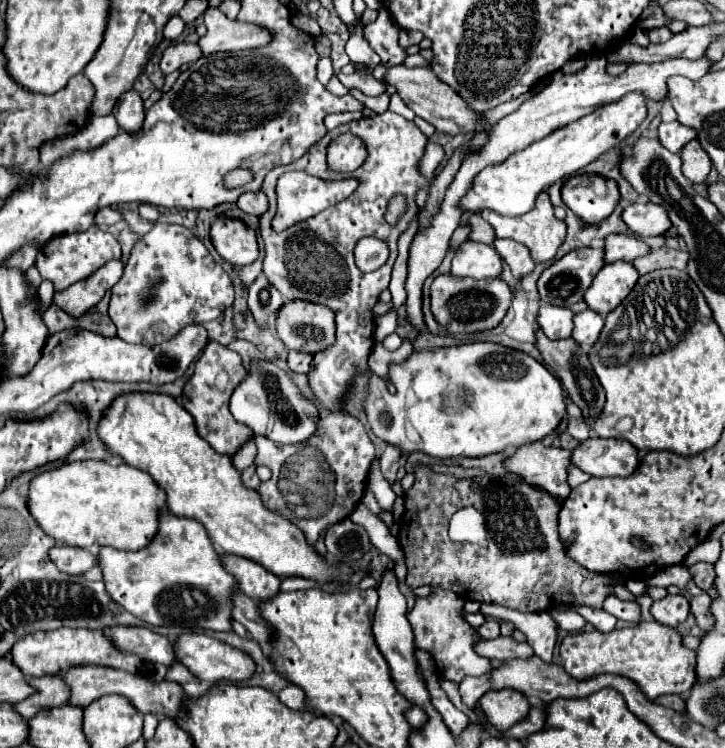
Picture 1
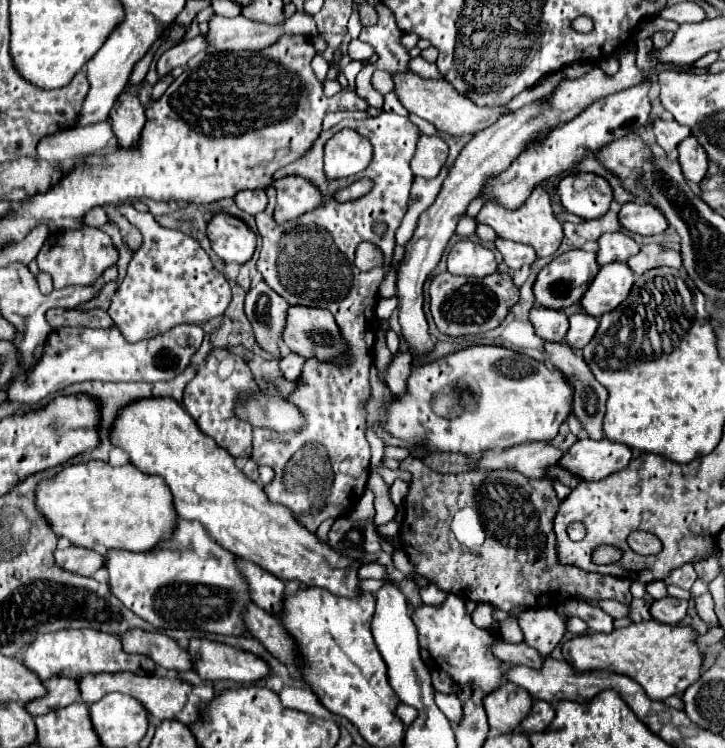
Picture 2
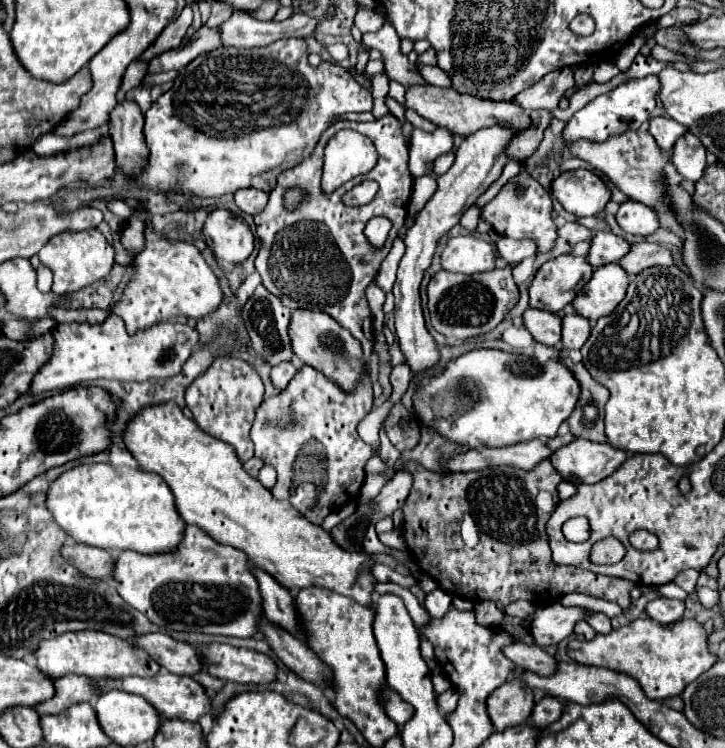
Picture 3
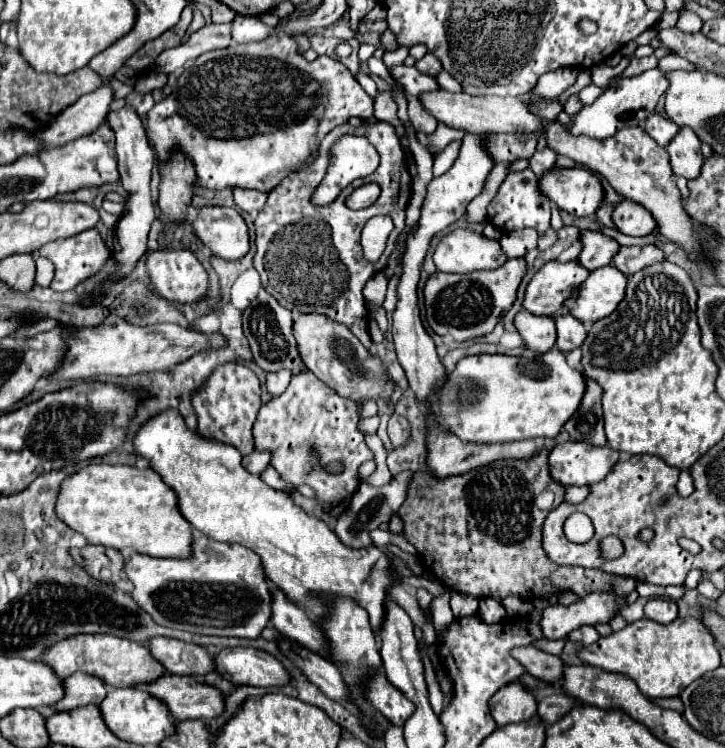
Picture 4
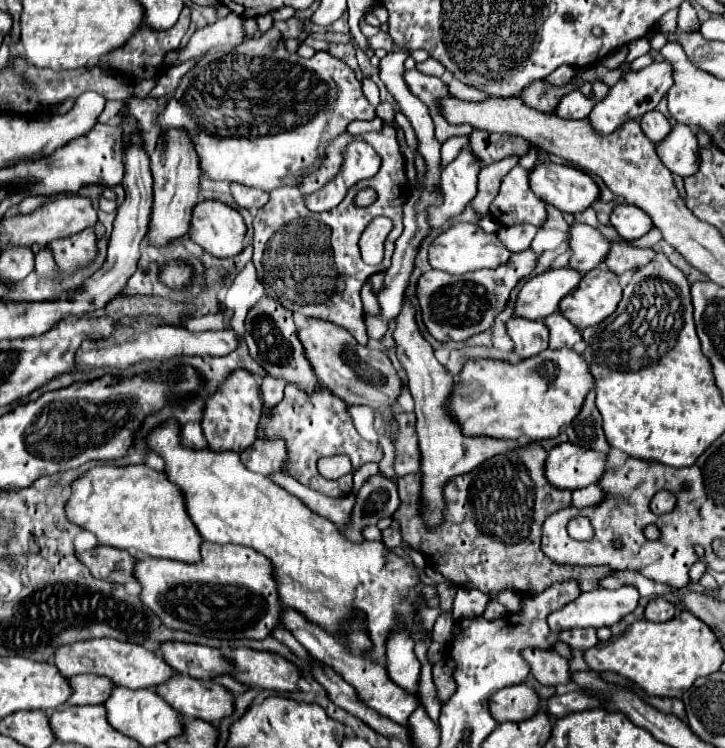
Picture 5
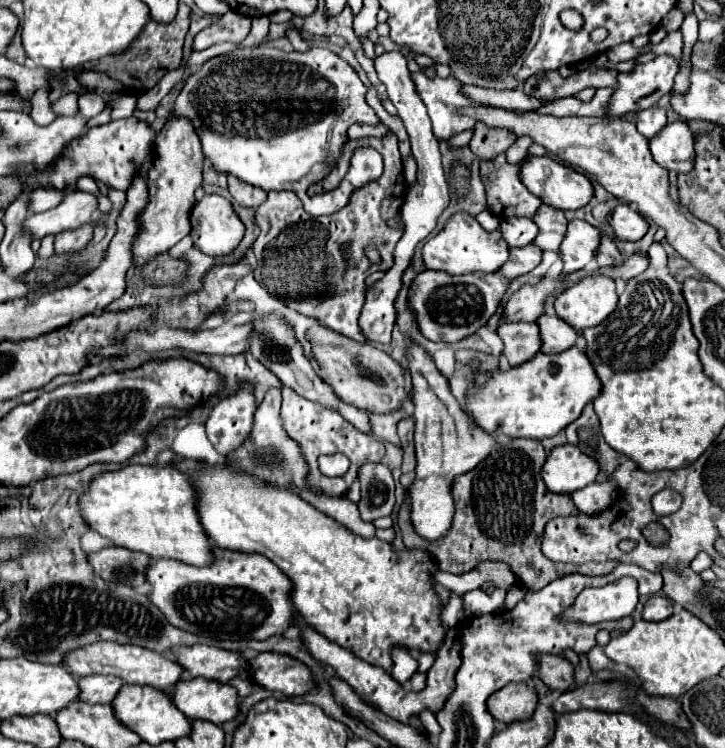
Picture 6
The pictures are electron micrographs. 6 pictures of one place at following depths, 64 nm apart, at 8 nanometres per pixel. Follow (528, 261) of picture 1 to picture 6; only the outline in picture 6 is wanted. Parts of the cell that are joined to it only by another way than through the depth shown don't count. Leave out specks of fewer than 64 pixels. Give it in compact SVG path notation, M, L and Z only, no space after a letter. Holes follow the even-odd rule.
M522 216L500 218L500 232L506 238L508 246L524 246L536 238L538 226L530 218Z

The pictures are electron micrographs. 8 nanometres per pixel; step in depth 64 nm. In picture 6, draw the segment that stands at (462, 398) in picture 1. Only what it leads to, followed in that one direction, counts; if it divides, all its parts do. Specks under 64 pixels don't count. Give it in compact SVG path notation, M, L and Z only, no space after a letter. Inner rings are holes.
M572 346L560 354L536 354L532 360L522 366L510 368L508 372L500 372L494 376L484 376L484 382L478 382L474 392L468 396L466 406L472 412L472 420L484 430L494 434L504 434L510 438L534 438L544 440L556 436L568 424L572 424L584 410L584 406L596 400L602 392L602 382L586 356L584 350Z

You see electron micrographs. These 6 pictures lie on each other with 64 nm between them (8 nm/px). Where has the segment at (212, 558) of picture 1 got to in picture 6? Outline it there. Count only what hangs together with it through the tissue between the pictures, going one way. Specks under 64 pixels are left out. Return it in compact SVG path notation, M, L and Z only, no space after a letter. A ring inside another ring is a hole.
M216 548L216 562L206 568L190 566L178 560L156 560L152 568L148 568L148 582L152 584L150 600L168 616L176 628L184 628L192 634L208 636L224 640L266 640L272 634L280 636L296 622L296 610L292 606L292 580L284 576L280 568L276 568L268 558L260 554L242 554L234 550L220 550Z

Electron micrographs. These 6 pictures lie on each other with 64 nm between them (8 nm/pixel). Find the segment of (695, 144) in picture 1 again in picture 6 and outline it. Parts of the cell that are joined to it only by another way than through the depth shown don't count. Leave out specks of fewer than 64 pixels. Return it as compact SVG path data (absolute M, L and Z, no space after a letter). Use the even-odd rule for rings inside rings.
M666 124L654 138L650 138L650 152L654 162L662 168L674 172L690 172L694 164L694 136L688 124Z

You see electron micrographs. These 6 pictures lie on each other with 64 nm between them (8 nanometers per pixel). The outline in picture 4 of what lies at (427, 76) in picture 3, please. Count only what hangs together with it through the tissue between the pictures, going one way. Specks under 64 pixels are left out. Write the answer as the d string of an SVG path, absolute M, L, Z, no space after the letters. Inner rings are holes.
M440 72L438 76L436 76L436 80L440 82L440 86L444 88L444 90L448 90L448 92L454 92L454 94L460 94L460 92L464 92L464 88L452 78L452 76L448 76L446 72Z

